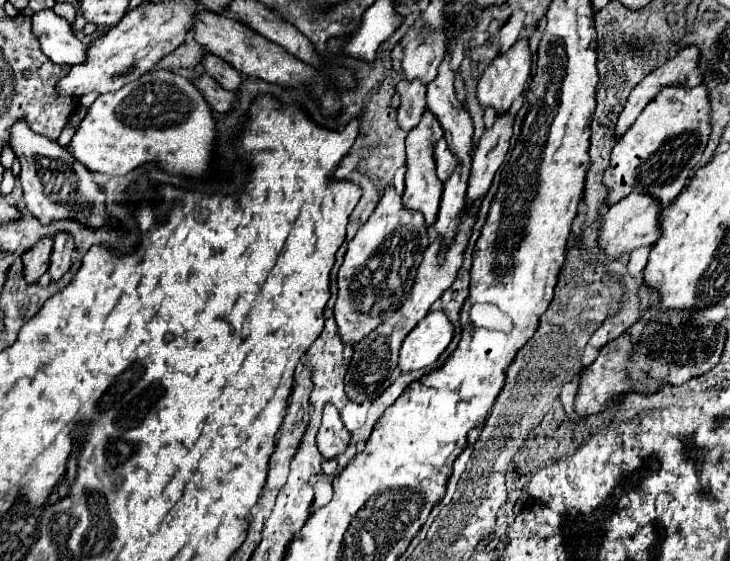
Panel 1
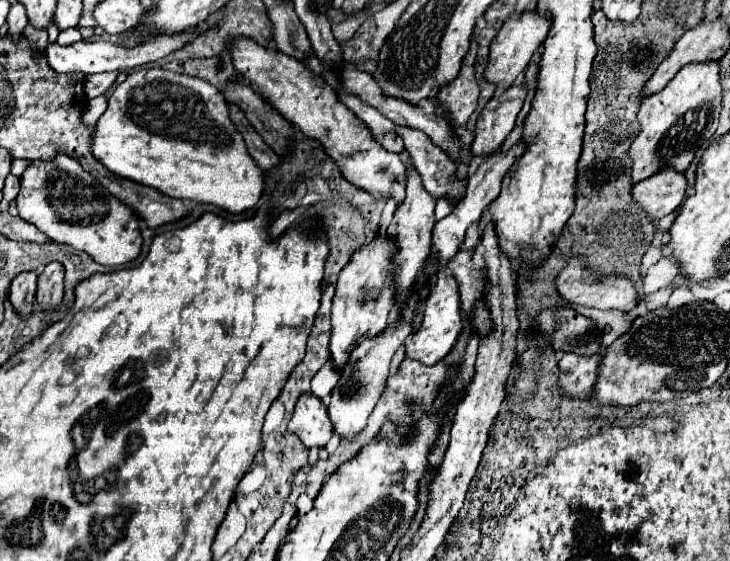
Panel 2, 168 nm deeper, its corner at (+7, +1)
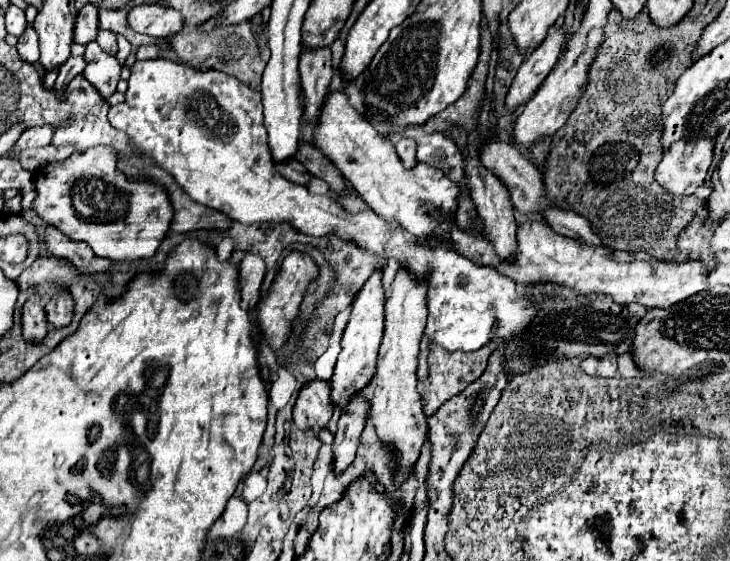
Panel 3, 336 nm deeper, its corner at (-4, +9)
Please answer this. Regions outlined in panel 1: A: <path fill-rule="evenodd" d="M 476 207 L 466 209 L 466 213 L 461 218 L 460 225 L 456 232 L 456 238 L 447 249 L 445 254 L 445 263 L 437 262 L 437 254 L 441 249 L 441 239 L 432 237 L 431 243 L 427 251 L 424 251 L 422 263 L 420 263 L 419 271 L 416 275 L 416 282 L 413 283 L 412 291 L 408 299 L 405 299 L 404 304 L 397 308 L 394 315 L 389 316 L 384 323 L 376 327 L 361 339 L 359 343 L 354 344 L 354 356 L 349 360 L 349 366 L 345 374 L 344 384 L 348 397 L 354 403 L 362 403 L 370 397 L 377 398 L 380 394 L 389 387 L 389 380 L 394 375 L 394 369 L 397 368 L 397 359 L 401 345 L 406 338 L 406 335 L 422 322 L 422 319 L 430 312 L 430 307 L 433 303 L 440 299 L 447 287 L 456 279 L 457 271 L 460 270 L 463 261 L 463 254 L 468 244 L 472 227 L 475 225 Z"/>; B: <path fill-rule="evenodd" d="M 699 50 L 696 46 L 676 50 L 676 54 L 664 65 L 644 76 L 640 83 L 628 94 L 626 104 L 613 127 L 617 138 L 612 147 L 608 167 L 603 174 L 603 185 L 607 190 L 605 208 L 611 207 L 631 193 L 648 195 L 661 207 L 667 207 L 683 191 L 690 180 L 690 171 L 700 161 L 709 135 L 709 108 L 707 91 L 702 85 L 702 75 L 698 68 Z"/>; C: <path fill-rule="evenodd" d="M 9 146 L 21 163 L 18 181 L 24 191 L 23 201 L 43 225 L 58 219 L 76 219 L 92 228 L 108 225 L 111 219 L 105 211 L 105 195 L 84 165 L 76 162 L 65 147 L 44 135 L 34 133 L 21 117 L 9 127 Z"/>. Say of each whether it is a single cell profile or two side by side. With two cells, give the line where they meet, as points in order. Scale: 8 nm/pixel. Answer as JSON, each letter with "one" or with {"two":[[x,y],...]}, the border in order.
{"A":"one","B":{"two":[[701,84],[693,87],[665,87],[617,138]]},"C":"one"}

